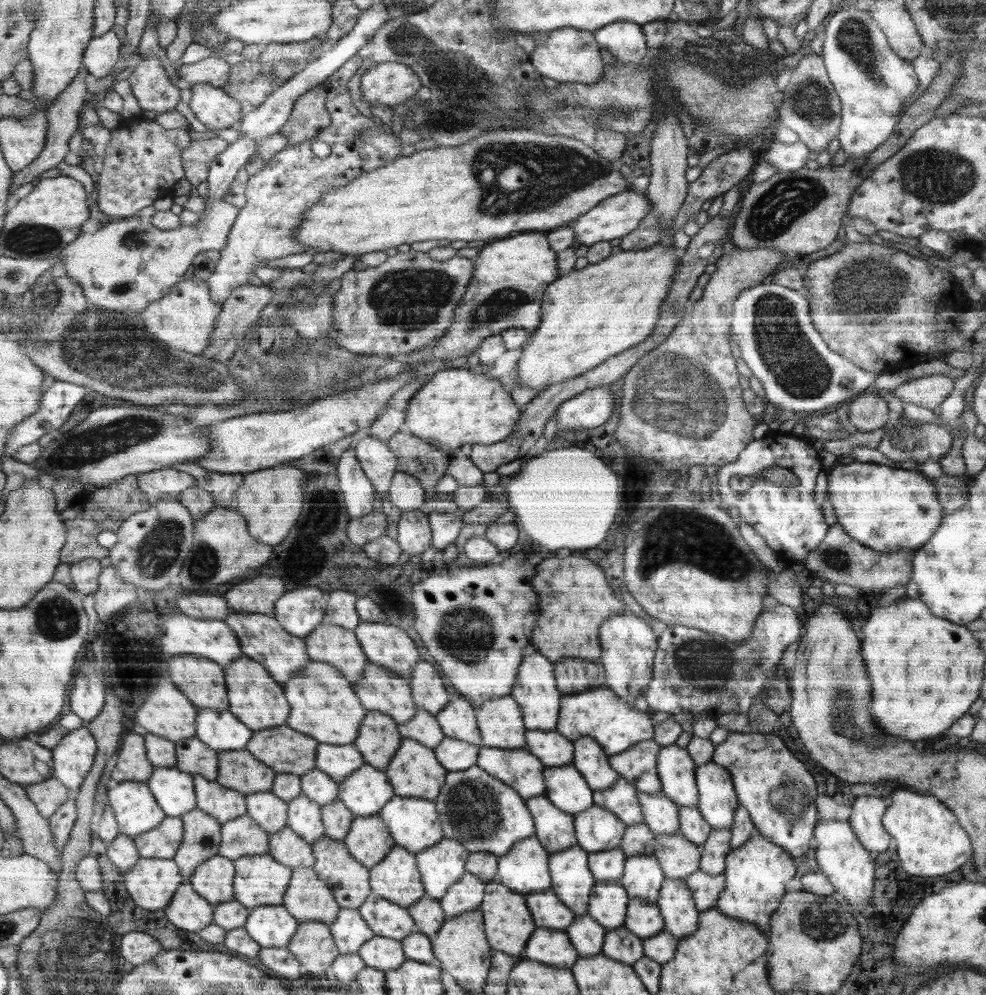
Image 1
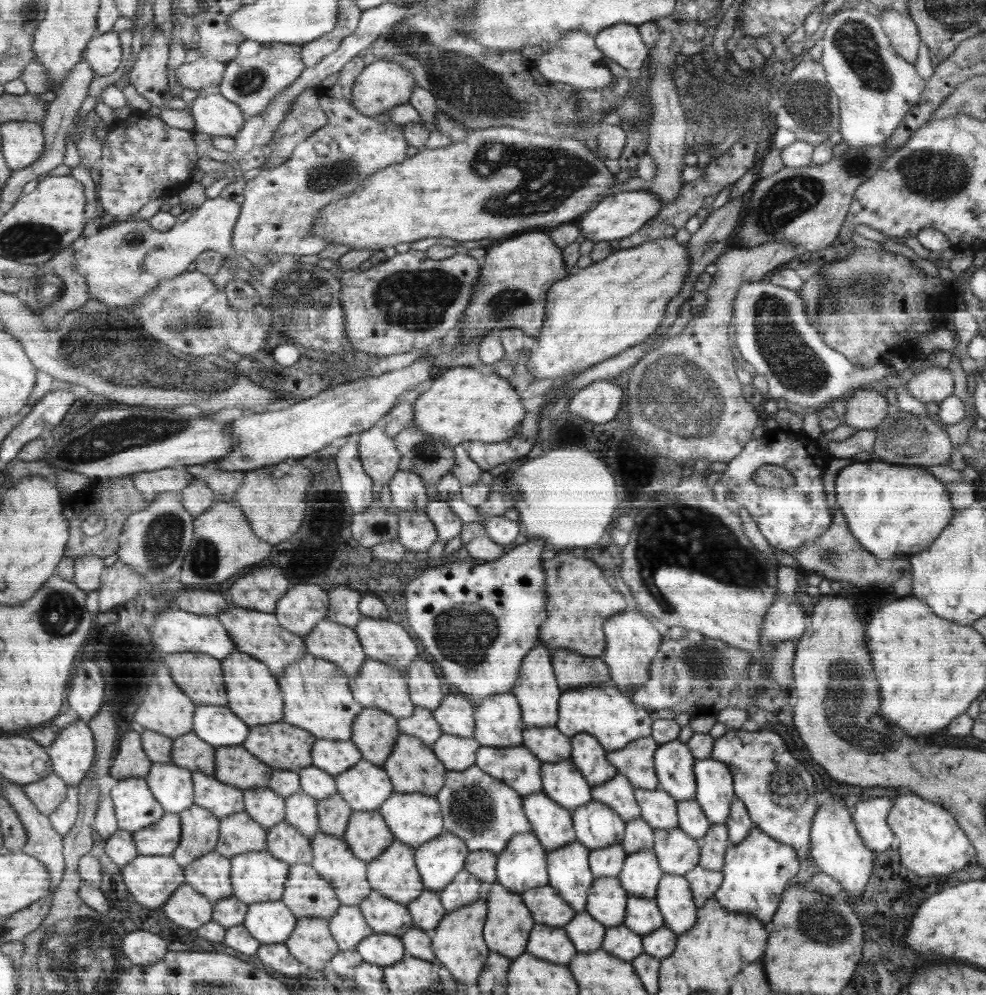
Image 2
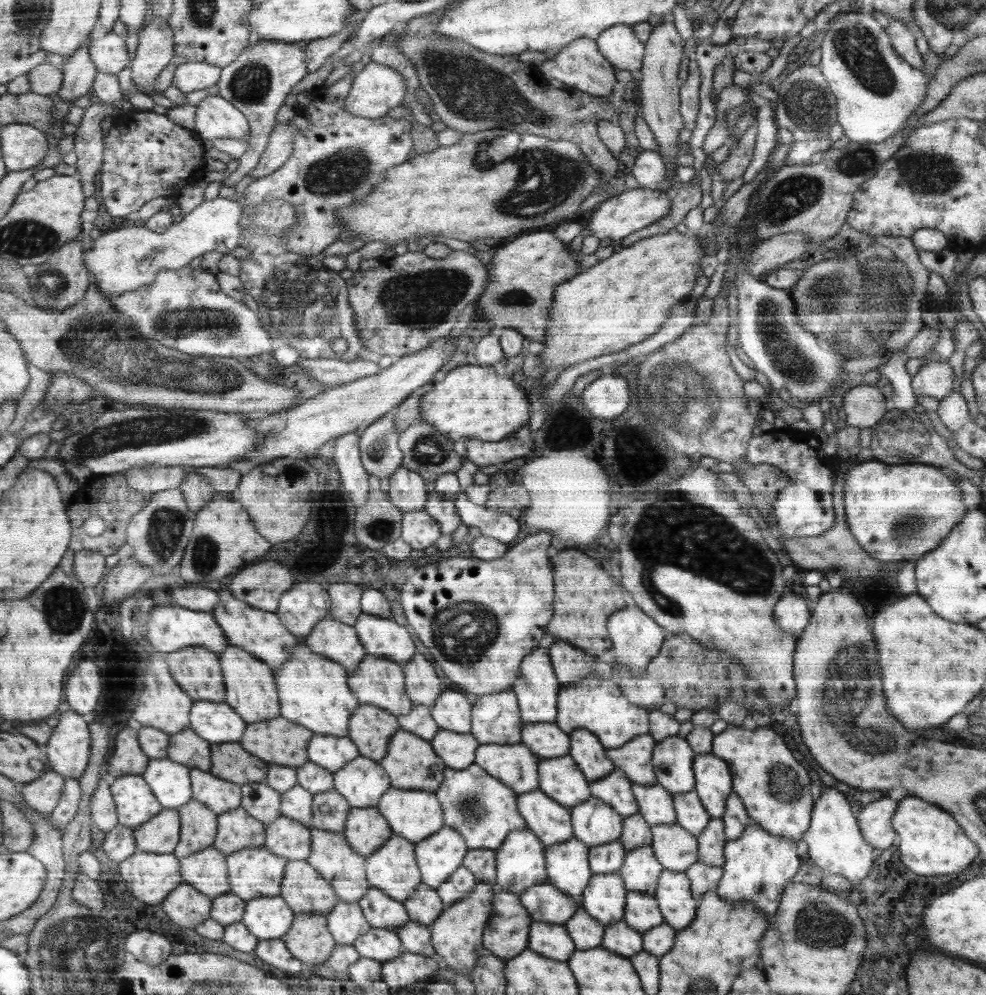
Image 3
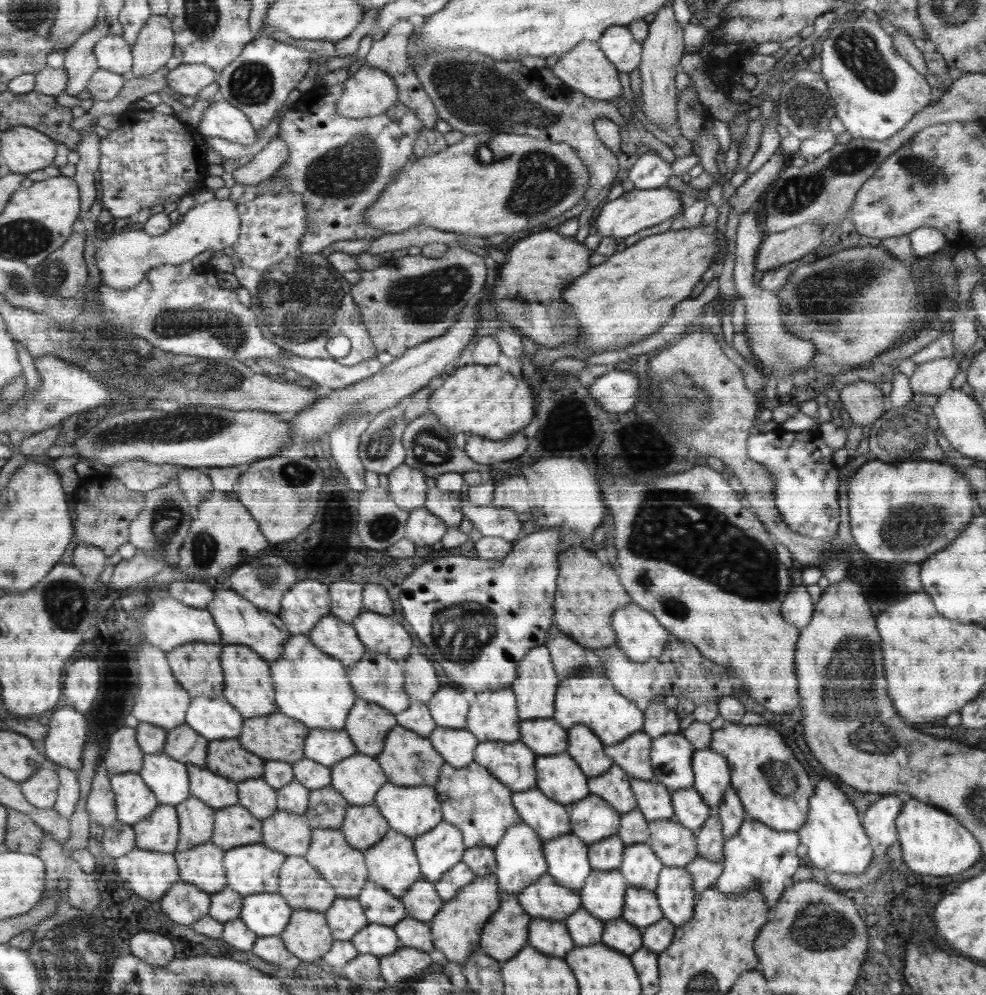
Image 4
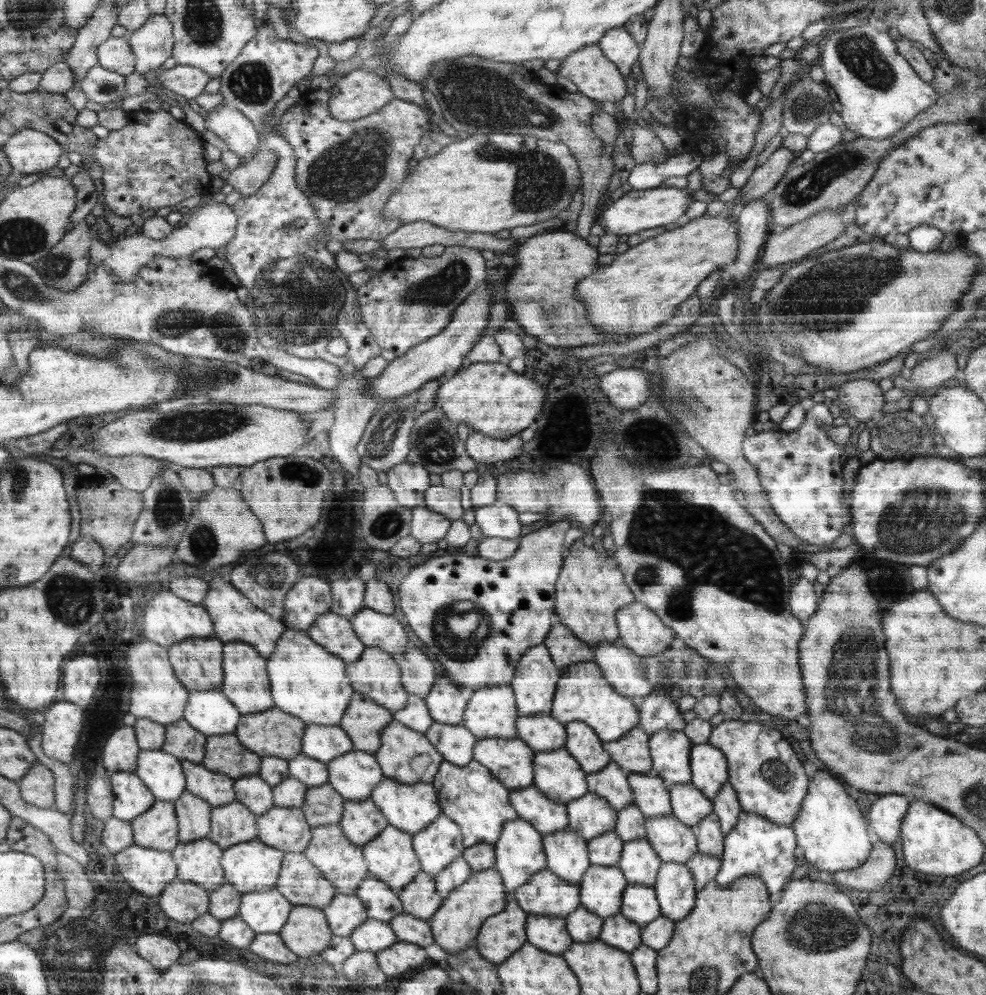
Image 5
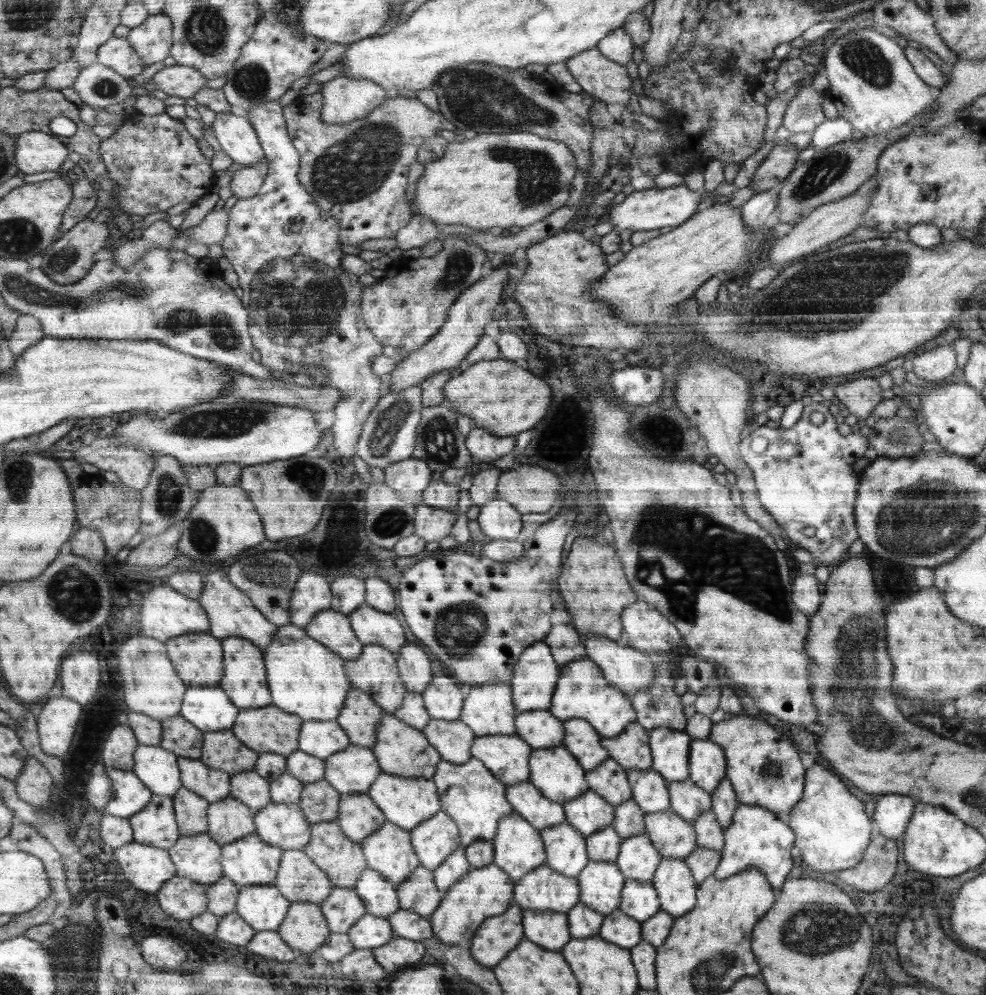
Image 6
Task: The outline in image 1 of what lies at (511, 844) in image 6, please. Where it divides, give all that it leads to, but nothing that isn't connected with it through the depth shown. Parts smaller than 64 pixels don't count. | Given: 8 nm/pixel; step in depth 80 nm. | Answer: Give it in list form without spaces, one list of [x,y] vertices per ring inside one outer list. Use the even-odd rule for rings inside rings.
[[[536,835],[518,840],[508,854],[500,857],[496,879],[516,893],[548,891],[553,884],[549,855]]]

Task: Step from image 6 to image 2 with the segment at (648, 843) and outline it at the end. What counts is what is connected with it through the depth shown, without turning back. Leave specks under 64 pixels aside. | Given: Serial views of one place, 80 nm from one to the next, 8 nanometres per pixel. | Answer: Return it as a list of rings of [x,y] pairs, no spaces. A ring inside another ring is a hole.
[[[644,849],[627,855],[618,877],[629,894],[656,899],[657,888],[664,874],[657,853],[652,849]]]

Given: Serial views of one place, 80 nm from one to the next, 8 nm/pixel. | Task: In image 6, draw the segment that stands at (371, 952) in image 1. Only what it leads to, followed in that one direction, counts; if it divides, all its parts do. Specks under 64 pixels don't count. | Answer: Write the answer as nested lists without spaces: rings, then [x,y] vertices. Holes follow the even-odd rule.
[[[367,912],[350,927],[347,935],[356,949],[373,949],[390,942],[394,932],[387,918]]]

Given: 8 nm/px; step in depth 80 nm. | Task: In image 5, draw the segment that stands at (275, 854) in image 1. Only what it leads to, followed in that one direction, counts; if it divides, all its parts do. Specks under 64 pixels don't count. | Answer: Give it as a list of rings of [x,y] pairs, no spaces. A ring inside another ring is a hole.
[[[274,808],[257,820],[257,828],[260,830],[258,839],[274,848],[284,850],[284,852],[305,852],[305,848],[312,842],[312,826],[305,820],[305,814],[301,808]]]

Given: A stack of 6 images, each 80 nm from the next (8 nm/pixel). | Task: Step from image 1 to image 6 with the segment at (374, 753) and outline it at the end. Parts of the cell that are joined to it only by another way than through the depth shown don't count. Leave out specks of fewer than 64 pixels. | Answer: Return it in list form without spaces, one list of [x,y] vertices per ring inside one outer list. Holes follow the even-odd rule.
[[[352,686],[335,721],[345,729],[354,746],[372,749],[377,746],[376,732],[384,716],[386,710],[369,693]]]

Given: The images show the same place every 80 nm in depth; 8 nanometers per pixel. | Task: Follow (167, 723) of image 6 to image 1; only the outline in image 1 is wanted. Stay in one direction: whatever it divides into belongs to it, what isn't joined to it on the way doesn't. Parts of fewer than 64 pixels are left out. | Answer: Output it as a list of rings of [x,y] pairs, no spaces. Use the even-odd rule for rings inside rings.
[[[196,736],[175,742],[177,748],[176,769],[193,776],[206,777],[210,781],[218,778],[220,754],[209,748]]]

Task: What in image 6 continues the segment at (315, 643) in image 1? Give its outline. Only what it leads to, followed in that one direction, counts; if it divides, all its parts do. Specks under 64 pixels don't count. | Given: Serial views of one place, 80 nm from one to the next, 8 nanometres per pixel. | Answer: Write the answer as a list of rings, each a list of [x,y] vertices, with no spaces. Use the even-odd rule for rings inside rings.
[[[332,609],[322,611],[306,626],[305,631],[344,660],[358,659],[364,652],[364,642],[357,639],[352,622],[345,613]]]

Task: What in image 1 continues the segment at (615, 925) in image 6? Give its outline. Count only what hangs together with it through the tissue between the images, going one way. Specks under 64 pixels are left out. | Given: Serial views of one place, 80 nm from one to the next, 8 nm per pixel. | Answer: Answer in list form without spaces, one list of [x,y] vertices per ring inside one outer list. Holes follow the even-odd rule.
[[[624,926],[610,929],[603,942],[602,954],[632,966],[645,955],[643,939]]]

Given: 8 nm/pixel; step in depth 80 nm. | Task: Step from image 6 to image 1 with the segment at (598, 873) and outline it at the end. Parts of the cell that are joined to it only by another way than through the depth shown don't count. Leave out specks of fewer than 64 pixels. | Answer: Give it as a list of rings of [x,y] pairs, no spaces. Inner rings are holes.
[[[597,882],[590,895],[588,914],[606,928],[622,927],[629,899],[620,882]]]

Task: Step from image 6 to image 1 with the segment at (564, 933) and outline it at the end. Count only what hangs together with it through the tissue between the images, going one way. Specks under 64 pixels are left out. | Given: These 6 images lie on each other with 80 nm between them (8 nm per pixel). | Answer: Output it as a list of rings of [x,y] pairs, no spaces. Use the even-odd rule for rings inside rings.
[[[538,928],[538,932],[533,934],[534,940],[530,940],[524,958],[552,964],[553,967],[568,966],[568,968],[580,958],[577,949],[570,944],[564,932]]]

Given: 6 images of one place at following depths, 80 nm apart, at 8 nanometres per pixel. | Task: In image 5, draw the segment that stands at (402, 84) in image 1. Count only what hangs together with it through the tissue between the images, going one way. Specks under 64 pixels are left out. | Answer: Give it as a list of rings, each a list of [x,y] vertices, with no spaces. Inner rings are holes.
[[[358,69],[331,88],[328,109],[336,120],[358,120],[382,110],[394,98],[388,80]]]

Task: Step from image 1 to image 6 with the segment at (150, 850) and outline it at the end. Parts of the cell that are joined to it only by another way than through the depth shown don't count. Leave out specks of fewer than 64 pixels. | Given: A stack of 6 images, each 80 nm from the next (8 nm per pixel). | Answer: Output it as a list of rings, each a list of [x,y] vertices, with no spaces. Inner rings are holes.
[[[153,794],[145,810],[128,820],[136,842],[169,849],[180,838],[176,810],[170,796]]]

